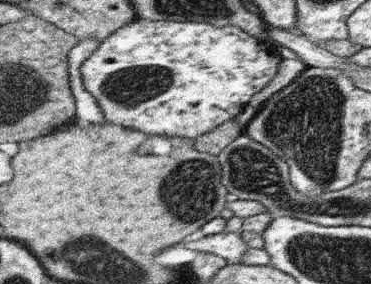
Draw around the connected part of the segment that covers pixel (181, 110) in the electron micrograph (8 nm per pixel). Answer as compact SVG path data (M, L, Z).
M134 19L101 42L102 49L82 64L85 88L102 101L101 113L106 123L148 133L154 140L164 137L194 139L238 116L250 97L274 77L282 59L268 41L255 38L238 26L215 26L196 20Z

